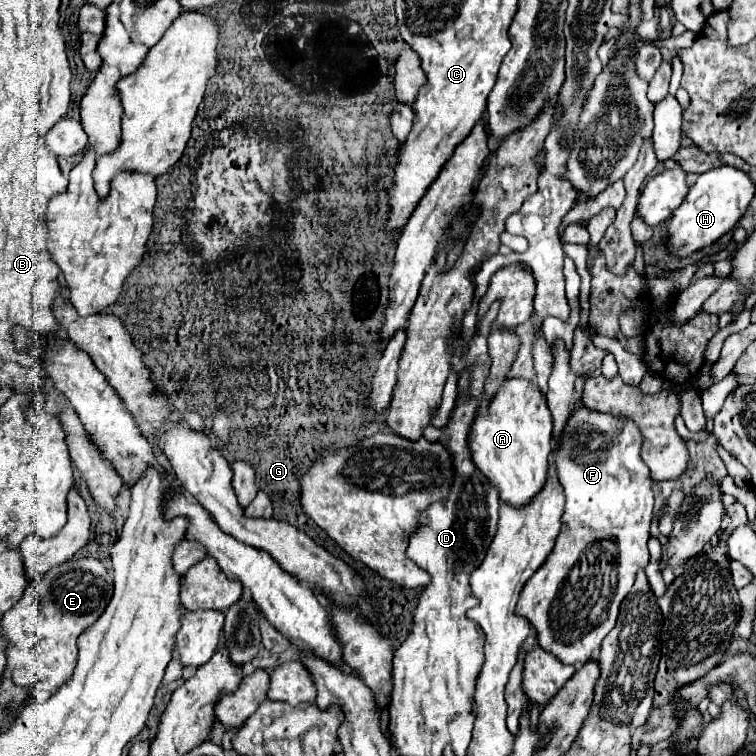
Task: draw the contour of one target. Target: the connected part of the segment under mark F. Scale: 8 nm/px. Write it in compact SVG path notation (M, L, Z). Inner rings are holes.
M575 408L575 414L569 418L569 424L565 426L565 436L563 436L563 444L561 444L561 452L557 452L555 456L555 462L557 462L557 474L559 474L559 482L563 486L563 492L565 492L565 514L561 518L563 522L563 528L561 528L561 534L555 542L555 548L551 550L551 554L547 556L545 564L531 576L531 580L525 584L523 592L521 592L521 598L517 602L517 614L519 616L525 616L531 624L531 628L537 632L537 644L545 650L545 652L551 652L553 656L557 656L563 664L585 664L587 660L591 660L593 656L597 656L599 652L599 646L603 642L603 638L613 630L615 626L615 620L619 616L619 606L623 602L623 598L631 592L633 588L633 582L635 582L635 574L639 568L645 568L649 564L649 550L647 550L647 540L649 540L649 526L651 526L651 516L653 516L653 504L655 504L655 498L653 498L653 480L649 478L649 468L645 466L645 462L641 460L639 456L641 452L641 434L637 430L637 426L631 422L631 420L619 420L619 418L613 418L611 414L599 414L599 412L589 412L585 408Z

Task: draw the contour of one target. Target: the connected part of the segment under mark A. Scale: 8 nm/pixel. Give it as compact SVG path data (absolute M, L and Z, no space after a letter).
M509 378L497 390L497 396L489 400L485 412L479 412L469 430L469 450L475 460L475 466L491 480L499 490L499 498L511 506L523 506L531 502L531 498L543 488L547 480L547 464L551 454L551 412L545 400L545 394L531 380Z

